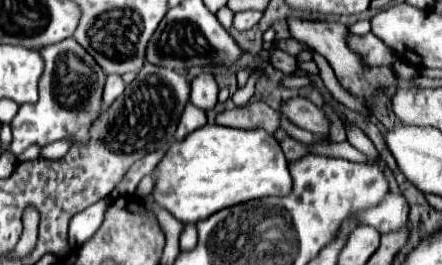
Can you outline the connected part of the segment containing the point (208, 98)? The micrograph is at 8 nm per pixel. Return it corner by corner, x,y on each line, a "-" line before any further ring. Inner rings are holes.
199,74
191,82
191,102
201,108
201,106
217,106
217,82
211,74

